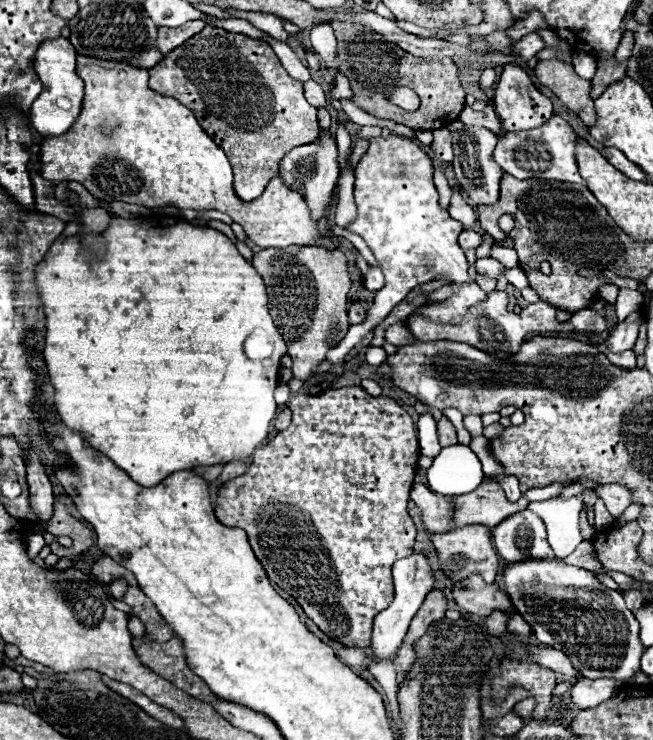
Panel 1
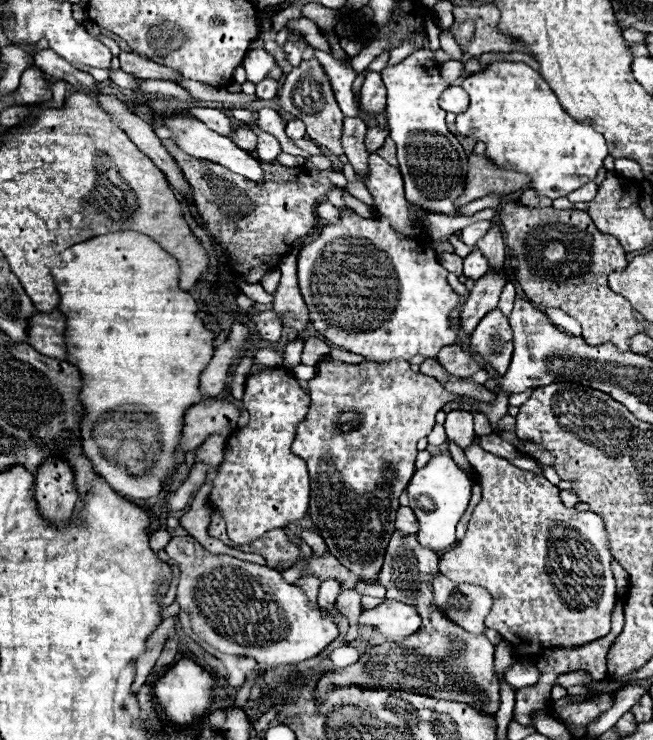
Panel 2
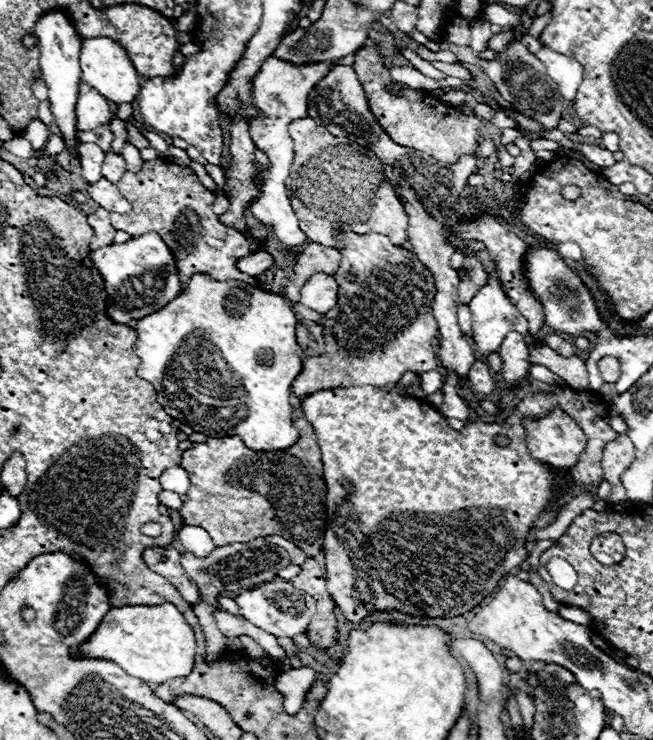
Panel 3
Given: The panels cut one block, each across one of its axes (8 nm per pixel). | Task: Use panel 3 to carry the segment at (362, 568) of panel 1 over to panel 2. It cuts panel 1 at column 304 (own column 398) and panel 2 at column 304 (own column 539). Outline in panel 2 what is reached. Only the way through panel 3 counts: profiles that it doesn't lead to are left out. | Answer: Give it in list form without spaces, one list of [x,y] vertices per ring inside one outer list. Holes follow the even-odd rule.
[[[266,368],[248,376],[244,408],[250,412],[250,422],[228,438],[224,460],[210,492],[210,504],[222,510],[228,536],[236,544],[252,542],[268,530],[286,528],[304,518],[310,502],[306,462],[290,450],[296,428],[308,414],[310,396],[298,386],[288,368]]]

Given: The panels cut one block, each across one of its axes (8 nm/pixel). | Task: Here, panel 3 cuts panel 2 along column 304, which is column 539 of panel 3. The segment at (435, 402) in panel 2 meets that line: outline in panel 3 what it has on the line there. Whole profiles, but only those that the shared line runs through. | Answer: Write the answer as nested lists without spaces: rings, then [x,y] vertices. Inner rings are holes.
[[[554,408],[548,416],[542,416],[538,420],[524,418],[522,424],[526,428],[526,436],[528,436],[526,446],[528,446],[528,452],[532,458],[536,458],[556,470],[568,470],[572,466],[576,466],[578,456],[582,454],[582,450],[586,446],[586,436],[578,428],[578,424],[568,414],[564,414],[564,410]]]

